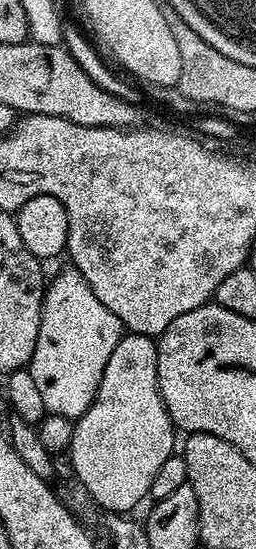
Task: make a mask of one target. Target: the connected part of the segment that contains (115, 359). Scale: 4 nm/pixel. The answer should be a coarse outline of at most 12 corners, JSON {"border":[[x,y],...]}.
{"border":[[156,340],[114,346],[75,421],[75,479],[108,514],[149,499],[177,429]]}

